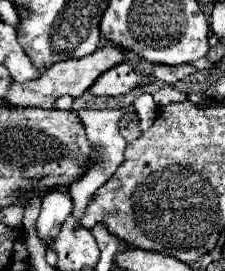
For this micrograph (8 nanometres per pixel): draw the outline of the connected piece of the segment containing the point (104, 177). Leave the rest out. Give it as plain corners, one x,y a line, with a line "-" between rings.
128,106
128,108
124,108
124,110
92,110
92,108
88,108
88,110
78,110
78,116
80,116
80,120
84,122
84,126
86,126
86,134
88,134
88,140
92,140
92,142
96,142
96,148
94,148
94,152
92,152
92,162
88,164
88,170
86,170
86,174
84,176
80,176
80,180
76,180
76,184
72,184
72,188
68,190
70,192
70,196
72,196
72,202
74,202
74,216
80,220
80,216
84,214
84,208
86,208
86,204
90,202
90,198
94,196
94,192
96,192
96,188
100,188
104,182
108,182
110,178
112,178
112,174
116,172
116,168
122,164
122,160
124,160
124,150
126,150
126,140
120,136
120,132
118,132
118,120
120,120
120,116
122,114
126,114
126,112
132,112
134,108
132,106

